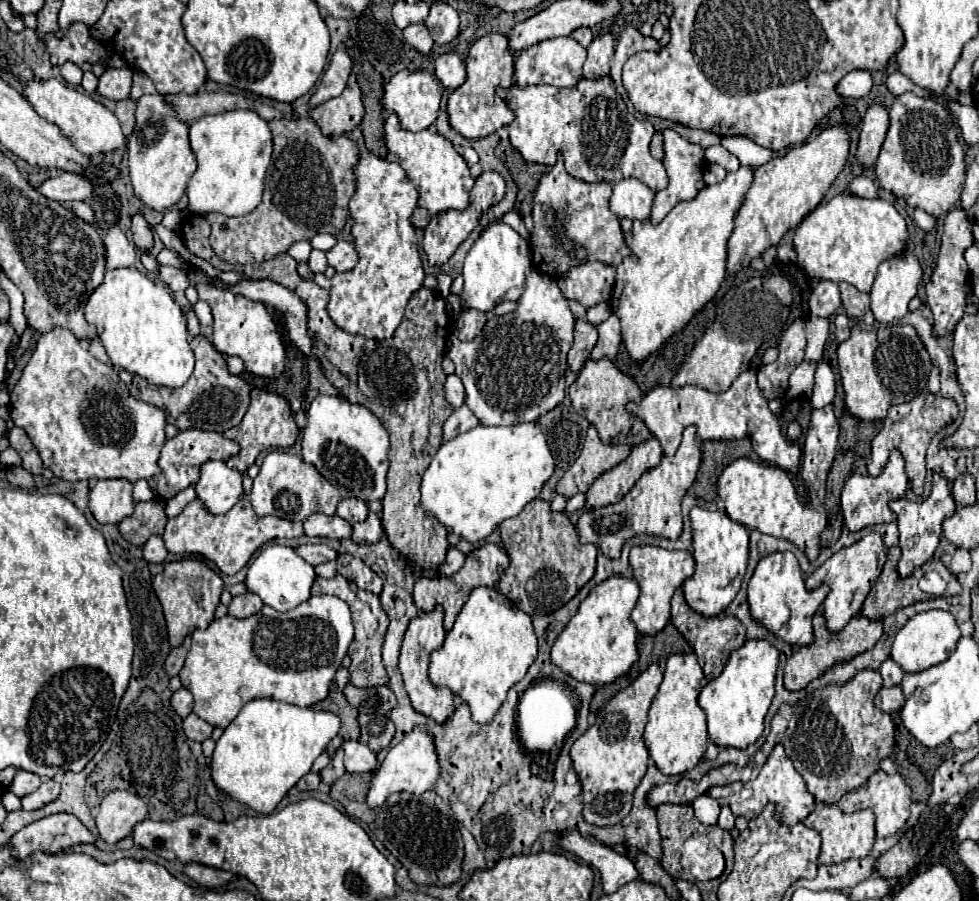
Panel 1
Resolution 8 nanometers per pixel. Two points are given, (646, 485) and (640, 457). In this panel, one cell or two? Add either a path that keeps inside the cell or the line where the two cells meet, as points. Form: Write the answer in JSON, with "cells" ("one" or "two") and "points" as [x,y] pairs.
{"cells":"two","points":[[587,509],[599,509],[600,507],[619,503],[646,471],[660,465],[663,456]]}

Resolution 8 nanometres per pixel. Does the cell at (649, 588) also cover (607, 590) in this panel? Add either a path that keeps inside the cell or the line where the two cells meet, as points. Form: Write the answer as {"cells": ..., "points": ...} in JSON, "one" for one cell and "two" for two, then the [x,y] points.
{"cells":"two","points":[[632,577],[640,586],[640,596],[630,615],[630,619],[636,626],[640,636]]}

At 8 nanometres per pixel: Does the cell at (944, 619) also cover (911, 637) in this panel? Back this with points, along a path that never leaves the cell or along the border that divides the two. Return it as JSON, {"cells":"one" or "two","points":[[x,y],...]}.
{"cells":"one","points":[[927,629]]}

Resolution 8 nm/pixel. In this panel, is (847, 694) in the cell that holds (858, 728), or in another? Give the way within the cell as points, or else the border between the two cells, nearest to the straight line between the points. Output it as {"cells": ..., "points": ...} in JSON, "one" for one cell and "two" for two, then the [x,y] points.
{"cells":"one","points":[[854,727],[849,719]]}

